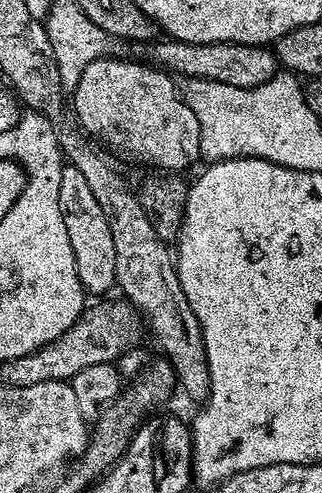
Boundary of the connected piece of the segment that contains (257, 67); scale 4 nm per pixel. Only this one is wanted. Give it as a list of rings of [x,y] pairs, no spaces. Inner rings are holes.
[[[163,39],[154,48],[156,61],[163,69],[175,75],[188,78],[216,80],[236,88],[256,88],[275,77],[280,70],[277,54],[269,47],[236,44],[235,42],[214,42],[212,44],[192,44]]]

